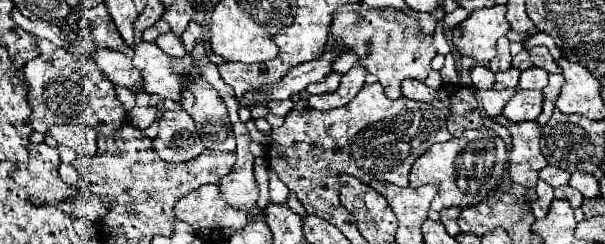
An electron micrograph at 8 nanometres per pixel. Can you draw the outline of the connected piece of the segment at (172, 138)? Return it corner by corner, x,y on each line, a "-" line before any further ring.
162,112
160,132
154,138
156,154
166,162
188,162
204,152
204,144
196,132
188,112

